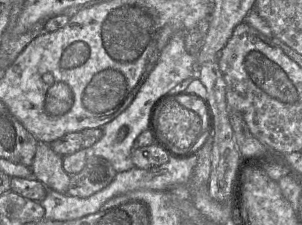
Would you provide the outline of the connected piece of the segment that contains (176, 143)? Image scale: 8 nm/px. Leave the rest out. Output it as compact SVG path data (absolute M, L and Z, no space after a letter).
M168 100L160 105L153 118L161 137L173 150L183 153L192 150L202 128L202 120L195 111L177 100Z

